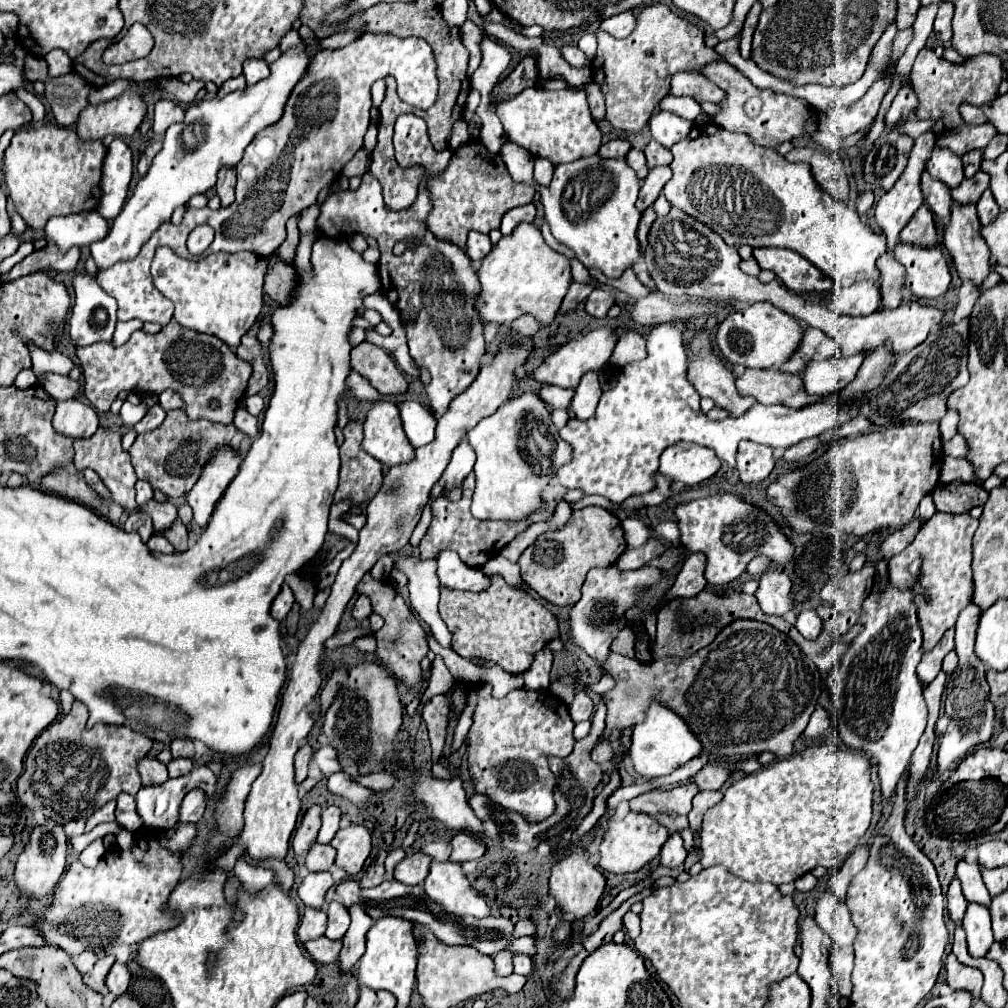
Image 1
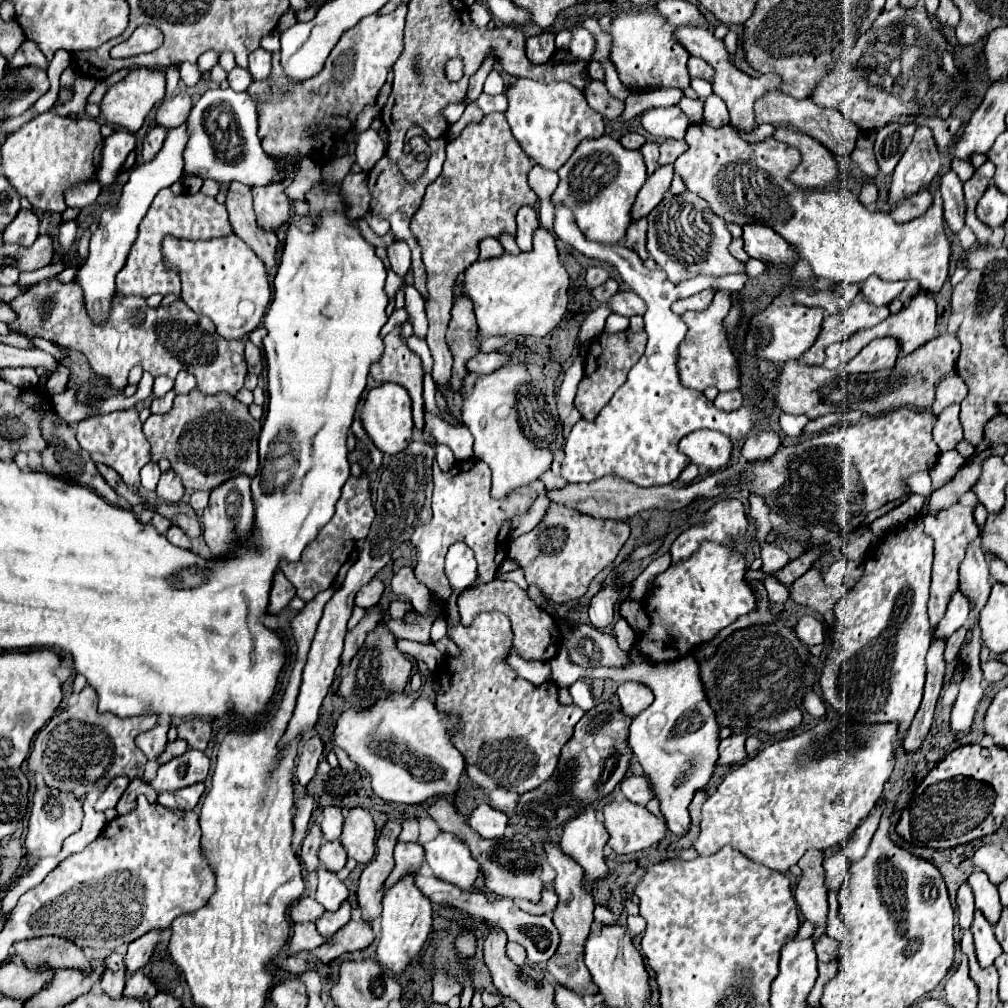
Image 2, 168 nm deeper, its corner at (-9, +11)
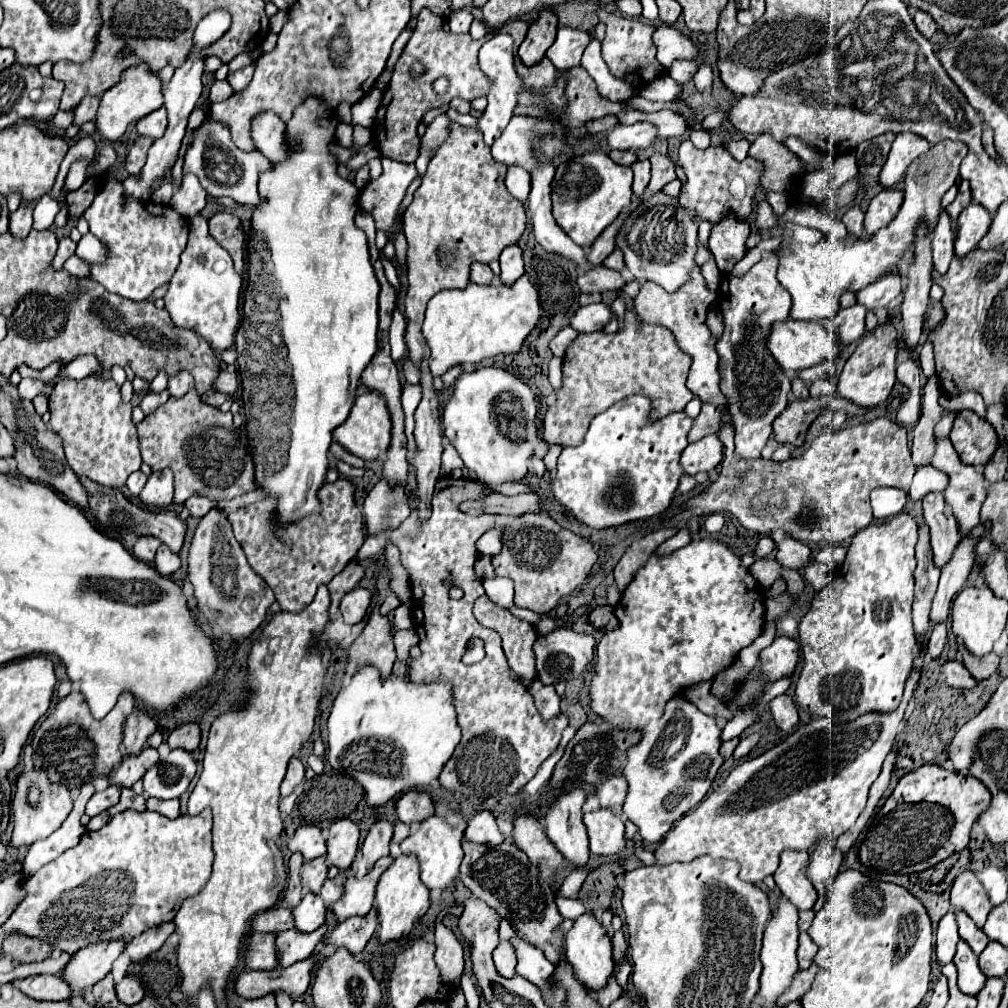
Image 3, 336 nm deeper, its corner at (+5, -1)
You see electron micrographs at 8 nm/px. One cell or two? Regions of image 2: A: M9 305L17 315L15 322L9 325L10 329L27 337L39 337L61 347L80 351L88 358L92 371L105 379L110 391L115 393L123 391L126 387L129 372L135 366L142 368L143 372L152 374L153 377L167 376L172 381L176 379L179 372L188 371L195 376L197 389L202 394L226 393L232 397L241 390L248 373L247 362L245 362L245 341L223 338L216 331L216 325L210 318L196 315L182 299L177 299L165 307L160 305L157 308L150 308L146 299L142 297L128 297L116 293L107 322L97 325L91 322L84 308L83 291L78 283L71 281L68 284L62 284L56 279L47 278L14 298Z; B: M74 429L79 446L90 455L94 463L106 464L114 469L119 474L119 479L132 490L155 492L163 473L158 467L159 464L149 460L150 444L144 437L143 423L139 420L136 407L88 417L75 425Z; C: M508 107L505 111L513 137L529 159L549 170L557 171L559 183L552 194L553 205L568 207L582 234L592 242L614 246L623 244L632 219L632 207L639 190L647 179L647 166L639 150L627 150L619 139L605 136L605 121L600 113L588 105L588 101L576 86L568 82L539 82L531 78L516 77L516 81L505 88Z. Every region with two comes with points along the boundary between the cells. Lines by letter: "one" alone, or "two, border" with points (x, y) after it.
A: one
B: two, border (150, 461), (138, 472), (142, 489)
C: two, border (603, 135), (594, 138), (584, 138), (571, 152), (567, 160), (556, 170)

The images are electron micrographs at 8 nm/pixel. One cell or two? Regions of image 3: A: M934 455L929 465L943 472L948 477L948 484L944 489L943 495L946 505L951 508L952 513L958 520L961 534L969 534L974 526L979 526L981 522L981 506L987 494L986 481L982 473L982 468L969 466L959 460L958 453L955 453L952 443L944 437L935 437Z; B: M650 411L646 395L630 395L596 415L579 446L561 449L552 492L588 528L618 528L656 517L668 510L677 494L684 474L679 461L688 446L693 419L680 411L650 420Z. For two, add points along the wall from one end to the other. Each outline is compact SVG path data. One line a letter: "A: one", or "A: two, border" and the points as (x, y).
A: one
B: one

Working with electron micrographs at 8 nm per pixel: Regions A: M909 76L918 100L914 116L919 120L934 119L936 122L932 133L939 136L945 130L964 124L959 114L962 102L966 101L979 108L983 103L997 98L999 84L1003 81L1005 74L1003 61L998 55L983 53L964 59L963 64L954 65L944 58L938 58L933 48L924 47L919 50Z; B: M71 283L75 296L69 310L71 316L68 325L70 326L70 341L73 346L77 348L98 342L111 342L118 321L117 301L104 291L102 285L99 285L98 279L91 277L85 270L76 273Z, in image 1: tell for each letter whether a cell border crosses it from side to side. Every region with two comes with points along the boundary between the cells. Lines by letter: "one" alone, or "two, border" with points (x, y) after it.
A: one
B: one

